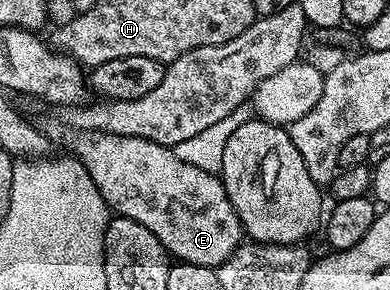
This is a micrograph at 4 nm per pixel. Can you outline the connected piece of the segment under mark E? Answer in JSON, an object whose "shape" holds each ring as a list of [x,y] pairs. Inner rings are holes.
{"shape":[[[59,122],[45,126],[47,137],[55,144],[63,138],[71,149],[68,151],[83,163],[93,184],[97,184],[108,207],[118,217],[145,224],[172,259],[218,268],[244,241],[243,225],[219,174],[193,168],[185,158],[177,157],[172,147],[153,140],[65,129],[64,123]]]}

